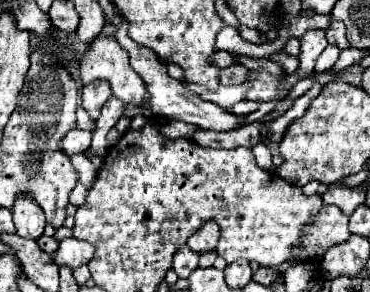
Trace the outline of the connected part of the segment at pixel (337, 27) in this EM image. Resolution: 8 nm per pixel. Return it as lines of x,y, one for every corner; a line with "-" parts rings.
332,18
332,26
326,30
326,38
328,38
328,42
330,42
330,44
338,46
340,50
348,48
346,28
344,28
344,24
340,24
340,22
338,22
338,20
334,20
334,18

